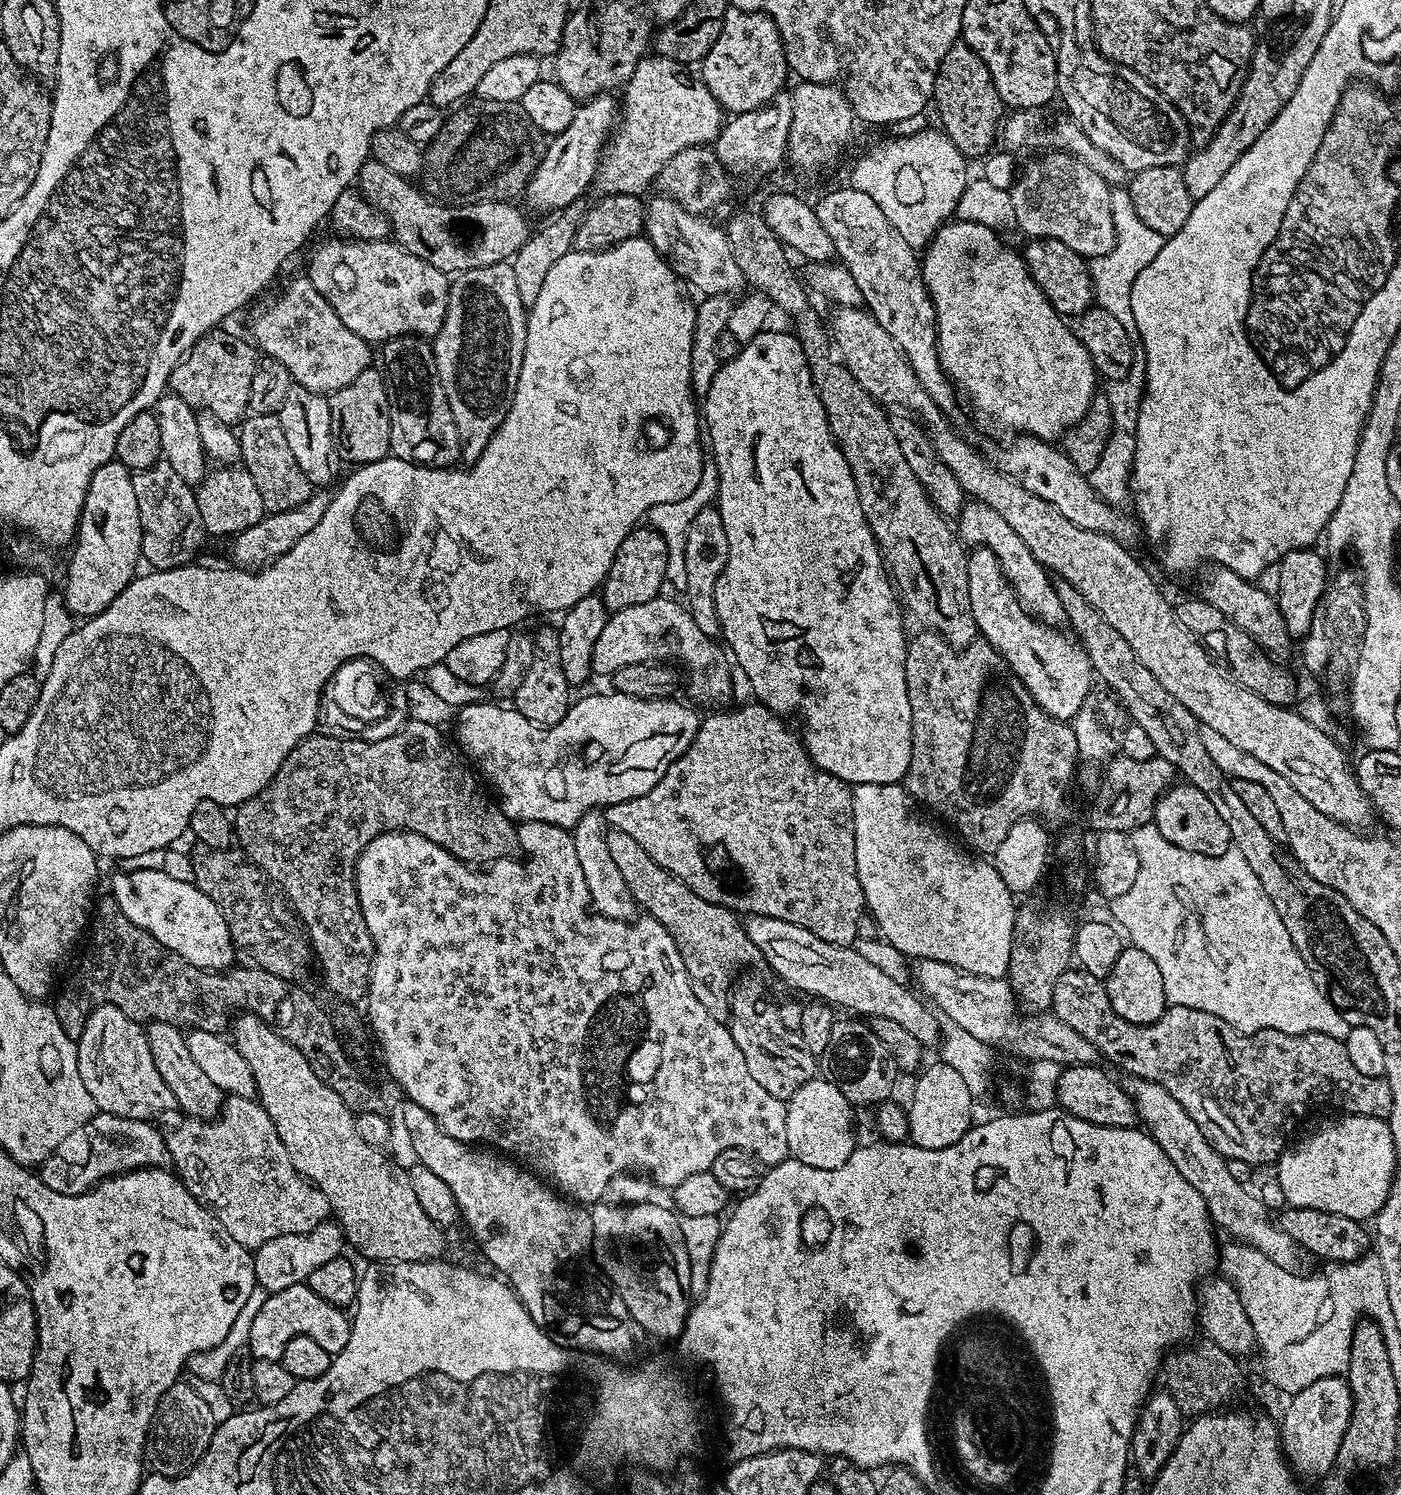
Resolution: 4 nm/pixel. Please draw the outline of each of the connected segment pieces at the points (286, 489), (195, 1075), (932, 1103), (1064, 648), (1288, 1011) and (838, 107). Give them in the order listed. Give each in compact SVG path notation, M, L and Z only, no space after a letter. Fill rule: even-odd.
M249 415L239 425L238 435L243 467L247 468L250 478L254 478L254 483L258 485L258 494L262 494L265 513L294 510L314 495L314 485L310 478L306 478L306 474L302 474L302 466L298 466L298 461L294 459L286 442L279 415Z
M152 1022L147 1025L146 1031L154 1064L158 1066L158 1072L162 1074L166 1086L170 1086L179 1111L184 1111L184 1114L197 1120L215 1120L224 1107L225 1093L214 1082L210 1082L210 1077L202 1071L198 1062L194 1062L185 1033L166 1022Z
M943 1062L929 1063L918 1075L912 1096L912 1102L908 1104L908 1133L911 1143L922 1146L923 1149L944 1149L961 1140L962 1134L969 1131L974 1117L972 1117L972 1103L974 1097L966 1082L959 1076L958 1070Z
M973 547L968 552L968 577L970 610L974 610L977 633L1002 654L1008 669L1026 690L1030 690L1034 702L1042 706L1046 714L1056 720L1071 722L1094 687L1092 663L1084 647L1067 631L1044 624L1022 607L1012 583L1004 577L1000 559L990 550Z
M1155 823L1136 828L1130 835L1134 842L1134 850L1138 850L1138 878L1134 878L1134 886L1130 886L1130 890L1126 890L1126 894L1111 901L1110 908L1112 908L1113 916L1111 919L1123 929L1128 940L1132 939L1129 940L1131 947L1146 950L1146 954L1150 954L1150 958L1154 958L1154 963L1157 964L1158 970L1162 974L1162 986L1166 990L1169 1005L1177 1004L1178 1006L1190 1006L1194 1010L1206 1010L1206 1014L1214 1014L1218 1018L1222 1018L1240 1032L1249 1033L1258 1030L1278 1030L1282 1034L1317 1032L1318 1034L1330 1034L1330 1038L1338 1038L1342 1041L1349 1039L1350 1026L1346 1022L1346 1018L1342 1018L1342 1014L1332 1005L1324 989L1312 977L1312 971L1308 969L1306 962L1302 962L1302 954L1298 954L1298 950L1290 938L1290 933L1286 930L1286 922L1282 922L1282 918L1278 918L1278 910L1274 910L1274 902L1270 902L1266 890L1262 890L1262 882L1258 882L1254 870L1250 870L1246 858L1242 858L1242 854L1238 854L1236 848L1229 848L1228 852L1221 856L1203 856L1187 852L1166 842L1166 838L1162 838L1162 834L1156 829Z
M797 83L792 93L792 121L788 134L786 156L800 168L816 172L819 168L828 168L840 156L848 135L852 132L854 117L852 107L844 94L843 87L831 84Z

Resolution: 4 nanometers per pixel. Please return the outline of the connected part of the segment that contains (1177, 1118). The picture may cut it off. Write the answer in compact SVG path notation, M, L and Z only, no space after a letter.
M1128 1076L1123 1085L1126 1094L1134 1102L1139 1123L1148 1135L1156 1139L1158 1146L1162 1146L1170 1162L1174 1162L1178 1174L1182 1174L1182 1178L1186 1178L1186 1182L1190 1182L1190 1186L1194 1186L1194 1190L1202 1194L1208 1214L1217 1229L1225 1228L1232 1235L1233 1241L1257 1248L1287 1272L1300 1274L1311 1269L1308 1267L1314 1264L1314 1257L1302 1246L1298 1246L1298 1242L1294 1242L1294 1238L1290 1238L1286 1230L1280 1228L1273 1213L1260 1201L1255 1191L1247 1192L1249 1189L1240 1184L1238 1178L1231 1176L1228 1161L1206 1142L1202 1130L1198 1130L1198 1122L1194 1122L1194 1118L1190 1118L1190 1114L1182 1110L1178 1098L1158 1086L1158 1082L1137 1076Z

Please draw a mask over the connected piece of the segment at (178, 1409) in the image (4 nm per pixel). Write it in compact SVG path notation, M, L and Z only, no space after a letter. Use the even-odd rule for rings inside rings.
M174 1383L170 1386L170 1390L166 1390L166 1394L162 1394L148 1431L148 1441L144 1444L144 1458L147 1467L158 1476L181 1476L182 1473L190 1471L206 1454L216 1433L216 1419L214 1414L210 1414L206 1401L196 1393L191 1383L184 1383Z

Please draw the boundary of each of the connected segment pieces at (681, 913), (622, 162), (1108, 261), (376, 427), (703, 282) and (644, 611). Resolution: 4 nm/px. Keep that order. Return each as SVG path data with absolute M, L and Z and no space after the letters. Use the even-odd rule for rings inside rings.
M609 831L606 846L610 849L610 858L614 858L614 866L618 866L622 879L626 881L626 890L630 890L637 905L644 908L647 915L662 922L670 938L674 938L674 946L678 946L678 954L682 954L682 962L686 964L698 1002L702 1002L716 1020L727 1021L730 993L738 976L736 971L758 960L754 942L750 942L737 913L721 904L706 902L706 898L698 898L690 886L658 866L658 862L654 862L654 858L650 858L650 854L630 838L630 834Z
M655 54L644 55L634 66L634 74L622 88L624 104L622 100L618 108L618 123L600 153L594 181L597 193L635 196L639 188L655 181L674 154L716 141L726 113L703 80L688 72L685 65Z
M1116 186L1110 194L1110 214L1114 218L1114 246L1104 256L1091 257L1088 270L1092 275L1092 295L1095 307L1106 310L1124 328L1125 333L1133 341L1137 339L1134 310L1130 310L1130 294L1134 286L1134 278L1158 258L1158 250L1162 250L1166 237L1158 234L1158 230L1150 230L1142 218L1134 211L1134 202L1130 202L1127 187Z
M370 366L350 382L350 386L342 386L342 390L328 396L330 406L330 422L332 437L336 440L336 451L340 453L341 461L352 463L352 466L369 464L384 460L392 451L390 446L390 402L388 401L388 386L384 382L384 373L379 367Z
M656 194L652 201L647 201L644 210L644 232L655 248L663 249L664 240L668 243L667 255L670 257L672 271L681 281L689 285L692 283L700 294L735 294L740 287L745 287L744 275L742 270L738 270L738 262L734 262L734 253L730 250L730 242L723 227L719 223L711 224L708 219L707 215L686 210L677 200Z
M658 595L650 602L642 602L642 606L630 606L609 615L606 626L602 626L602 634L598 634L598 642L594 642L593 673L597 677L611 678L627 664L668 661L682 669L686 684L688 680L688 692L697 700L697 705L727 705L724 703L732 696L733 669L725 649L713 637L702 634L679 599L667 600L666 596Z

